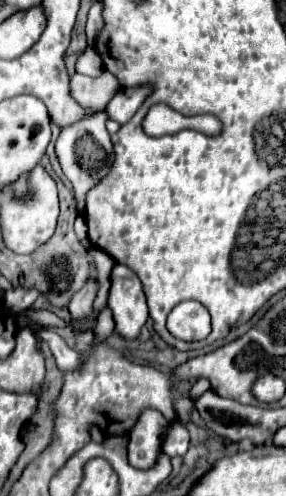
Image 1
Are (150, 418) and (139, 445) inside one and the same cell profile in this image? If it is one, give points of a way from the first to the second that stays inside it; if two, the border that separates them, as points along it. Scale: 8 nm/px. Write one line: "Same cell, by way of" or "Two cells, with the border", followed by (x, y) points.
Same cell, by way of (148, 434)

